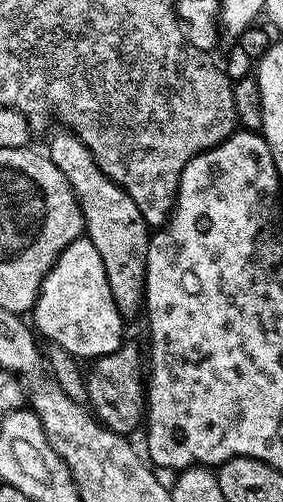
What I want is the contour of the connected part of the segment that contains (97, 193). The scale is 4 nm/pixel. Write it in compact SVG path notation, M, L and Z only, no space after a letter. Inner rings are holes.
M57 129L49 139L47 148L49 160L56 165L59 173L67 177L71 189L77 198L77 204L85 218L84 234L95 245L103 259L107 282L115 305L125 317L139 311L139 296L145 289L145 262L151 228L145 222L143 213L139 213L139 205L131 201L131 197L91 157L91 149L79 141L72 131Z

